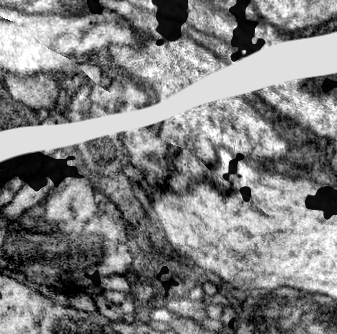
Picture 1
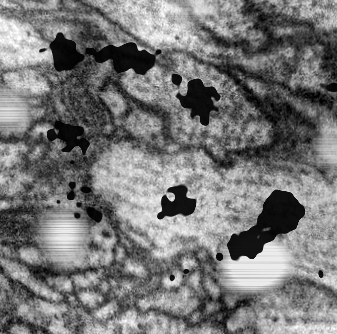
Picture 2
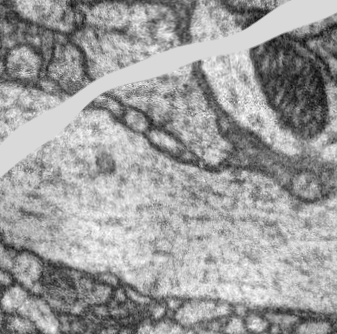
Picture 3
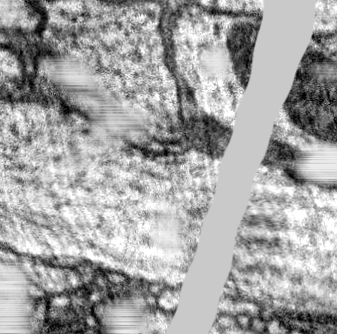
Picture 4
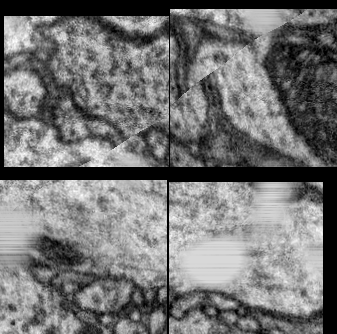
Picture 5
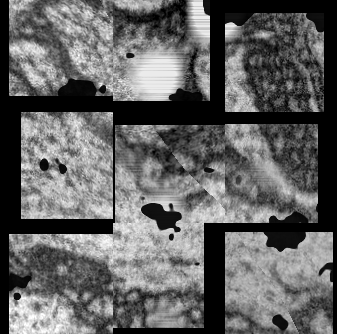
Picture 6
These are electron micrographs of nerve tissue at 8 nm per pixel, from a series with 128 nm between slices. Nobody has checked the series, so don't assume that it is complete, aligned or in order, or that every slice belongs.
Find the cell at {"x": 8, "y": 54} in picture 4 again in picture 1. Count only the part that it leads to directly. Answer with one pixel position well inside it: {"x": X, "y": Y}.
{"x": 34, "y": 94}

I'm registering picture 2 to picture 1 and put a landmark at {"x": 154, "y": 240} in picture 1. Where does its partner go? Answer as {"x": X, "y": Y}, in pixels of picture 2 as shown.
{"x": 138, "y": 212}

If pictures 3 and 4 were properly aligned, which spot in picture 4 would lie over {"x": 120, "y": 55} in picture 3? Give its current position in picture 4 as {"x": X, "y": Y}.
{"x": 108, "y": 51}

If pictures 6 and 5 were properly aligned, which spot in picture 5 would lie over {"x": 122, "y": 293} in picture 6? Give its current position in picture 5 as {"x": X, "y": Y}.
{"x": 145, "y": 294}

